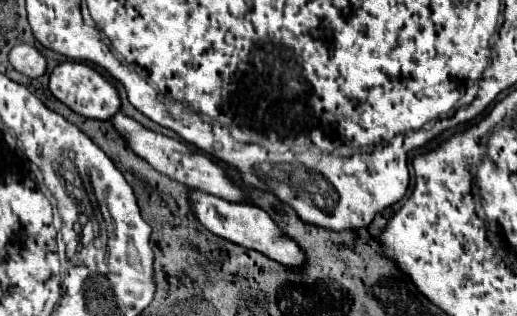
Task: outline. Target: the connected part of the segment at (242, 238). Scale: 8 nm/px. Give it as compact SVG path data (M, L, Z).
M190 190L188 200L190 200L190 206L194 208L194 214L200 220L200 224L204 228L208 228L212 234L226 238L234 244L240 244L244 248L258 250L258 252L266 254L268 258L272 258L288 268L294 268L294 270L300 268L300 264L304 262L304 254L298 248L298 244L294 240L290 240L288 236L284 236L278 230L278 226L274 224L274 220L262 208L258 208L254 204L246 204L246 202L228 202L224 198L218 198L218 196L200 192L200 190Z

